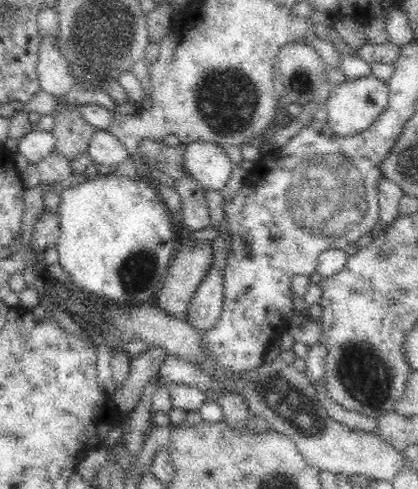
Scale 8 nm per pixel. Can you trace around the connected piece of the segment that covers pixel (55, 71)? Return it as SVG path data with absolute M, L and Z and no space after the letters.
M55 36L40 45L37 73L41 91L57 99L66 96L75 84L68 63L60 55L60 49L56 47Z

